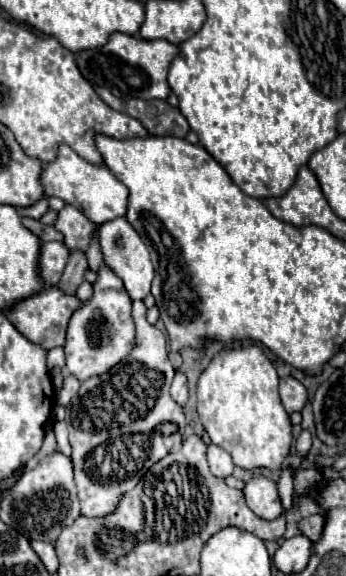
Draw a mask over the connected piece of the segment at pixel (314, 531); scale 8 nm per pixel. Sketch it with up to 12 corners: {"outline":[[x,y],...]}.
{"outline":[[323,514],[301,522],[301,532],[313,542],[321,540],[325,528]]}

